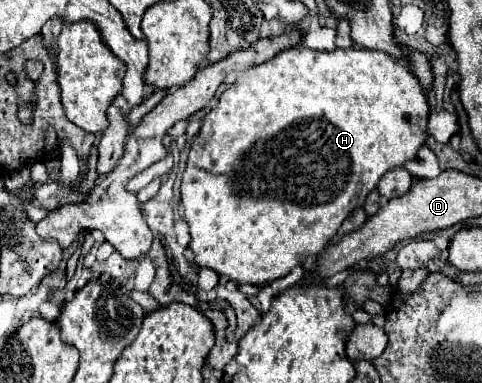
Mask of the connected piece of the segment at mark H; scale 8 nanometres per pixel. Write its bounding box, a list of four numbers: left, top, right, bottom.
[180,47,430,285]

